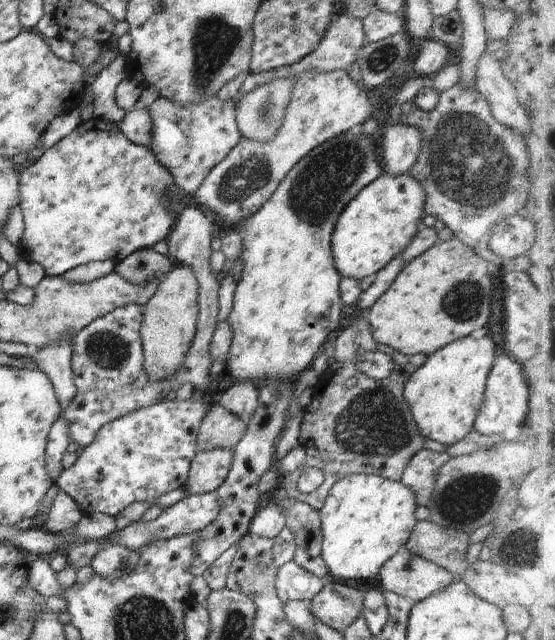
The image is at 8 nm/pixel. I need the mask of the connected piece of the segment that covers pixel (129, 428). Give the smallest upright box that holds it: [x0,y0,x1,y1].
[55,395,211,517]

